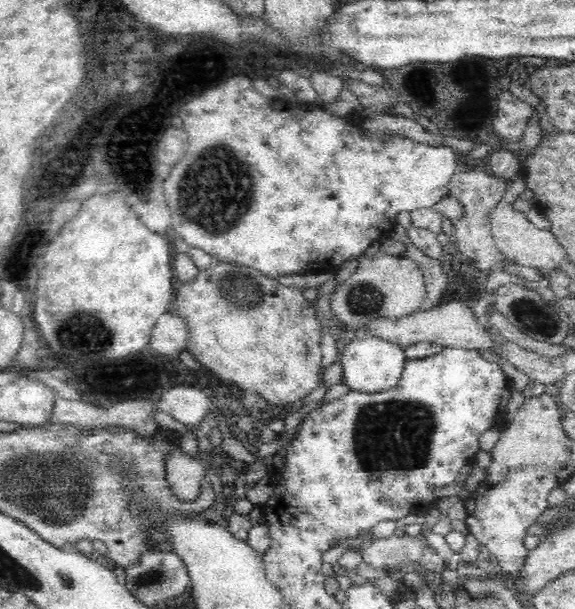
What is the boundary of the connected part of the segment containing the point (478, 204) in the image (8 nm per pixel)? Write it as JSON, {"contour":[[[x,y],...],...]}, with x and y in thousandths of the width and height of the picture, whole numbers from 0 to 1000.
{"contour":[[[795,276],[779,300],[777,322],[788,323],[803,340],[805,353],[788,365],[791,373],[793,406],[805,420],[821,424],[828,438],[840,448],[859,437],[873,438],[877,432],[887,430],[878,419],[868,415],[856,391],[856,369],[852,365],[854,348],[868,337],[880,314],[885,296],[873,296],[861,289],[850,291],[843,281],[810,281]]]}

